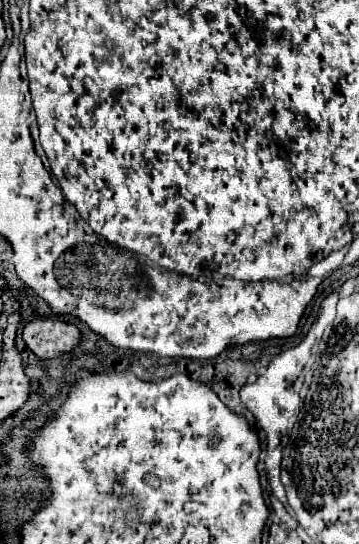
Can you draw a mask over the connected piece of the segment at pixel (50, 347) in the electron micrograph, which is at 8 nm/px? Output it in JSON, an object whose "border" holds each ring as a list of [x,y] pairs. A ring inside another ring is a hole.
{"border":[[[39,317],[23,325],[25,345],[41,359],[53,359],[59,353],[71,353],[79,339],[79,329],[73,323],[61,319]]]}

